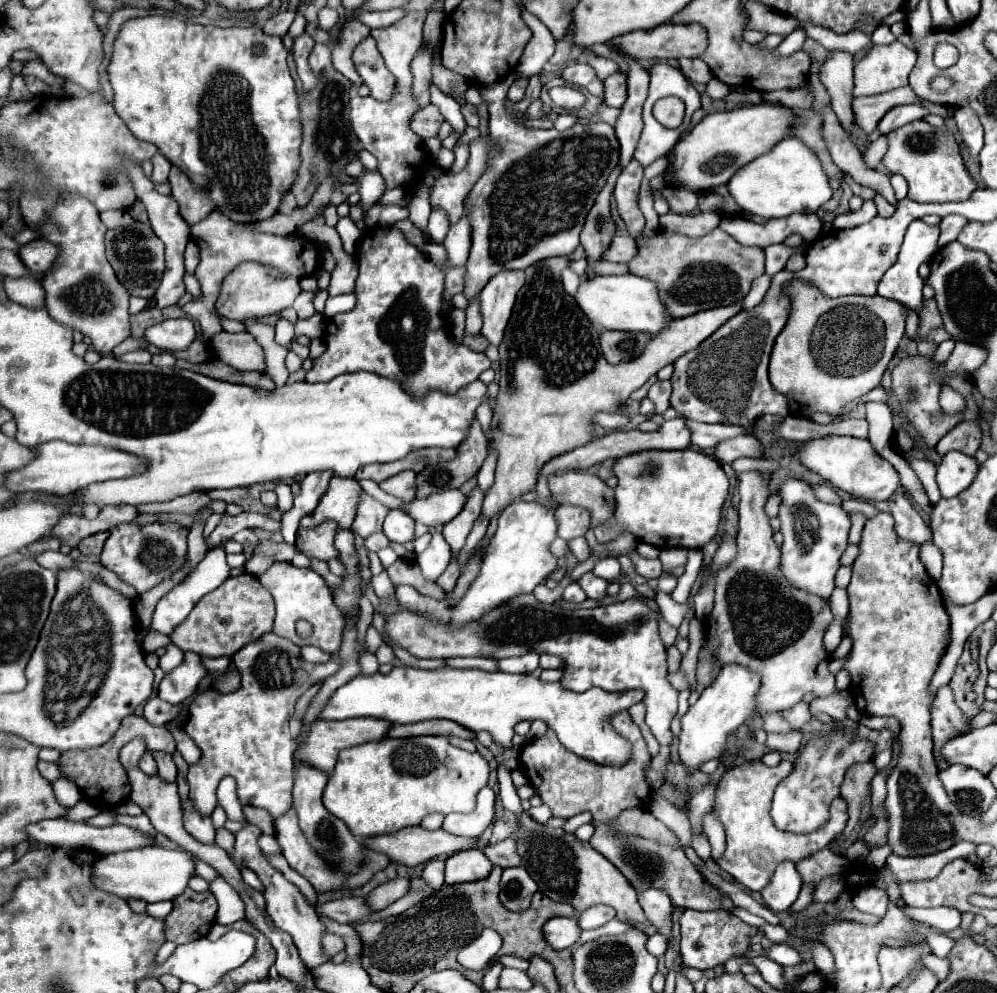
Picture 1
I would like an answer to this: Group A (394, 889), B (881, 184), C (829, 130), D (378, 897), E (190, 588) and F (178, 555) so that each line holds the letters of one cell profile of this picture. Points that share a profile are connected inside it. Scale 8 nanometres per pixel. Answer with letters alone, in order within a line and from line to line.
A D
B C
E
F

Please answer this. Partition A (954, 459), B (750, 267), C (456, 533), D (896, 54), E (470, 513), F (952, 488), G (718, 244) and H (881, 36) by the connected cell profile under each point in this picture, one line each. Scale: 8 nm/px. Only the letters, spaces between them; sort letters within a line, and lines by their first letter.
A F
B G
C E
D
H

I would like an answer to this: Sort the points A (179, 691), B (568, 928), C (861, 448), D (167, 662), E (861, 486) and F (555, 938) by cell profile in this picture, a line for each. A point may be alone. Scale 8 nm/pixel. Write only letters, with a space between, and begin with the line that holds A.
A
B F
C E
D

